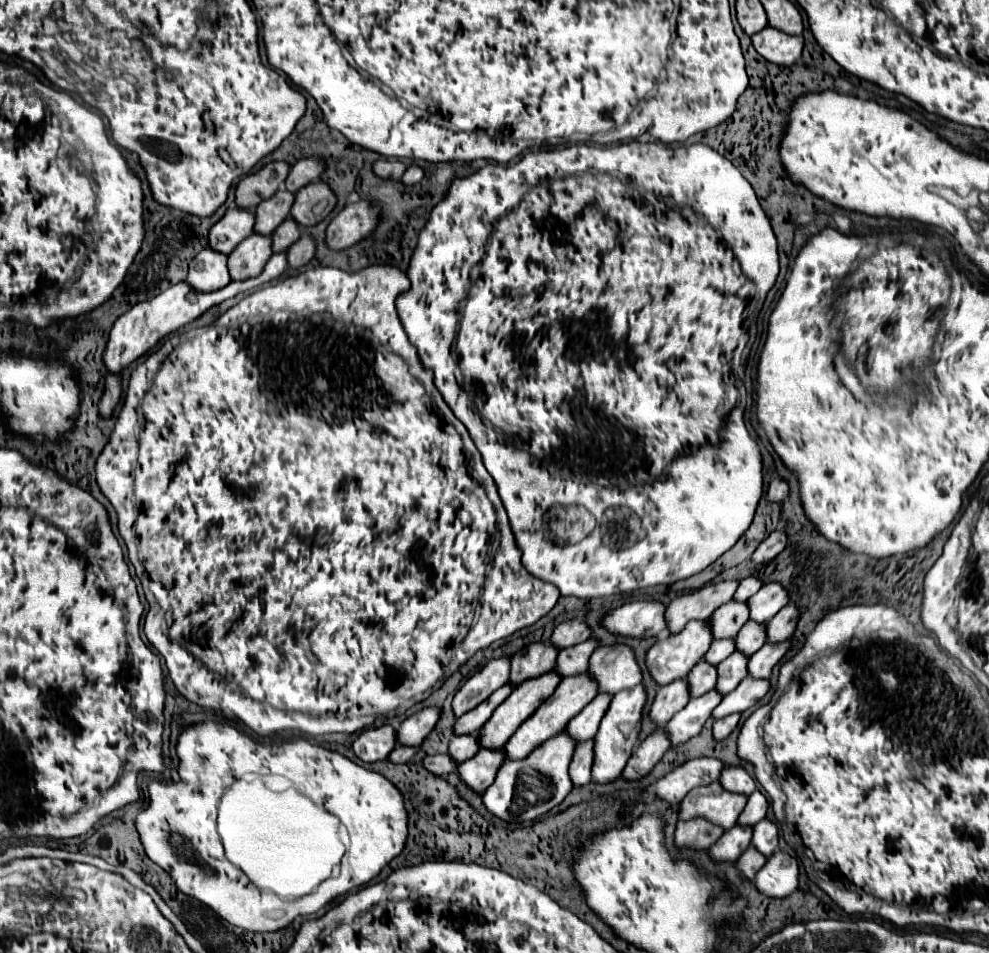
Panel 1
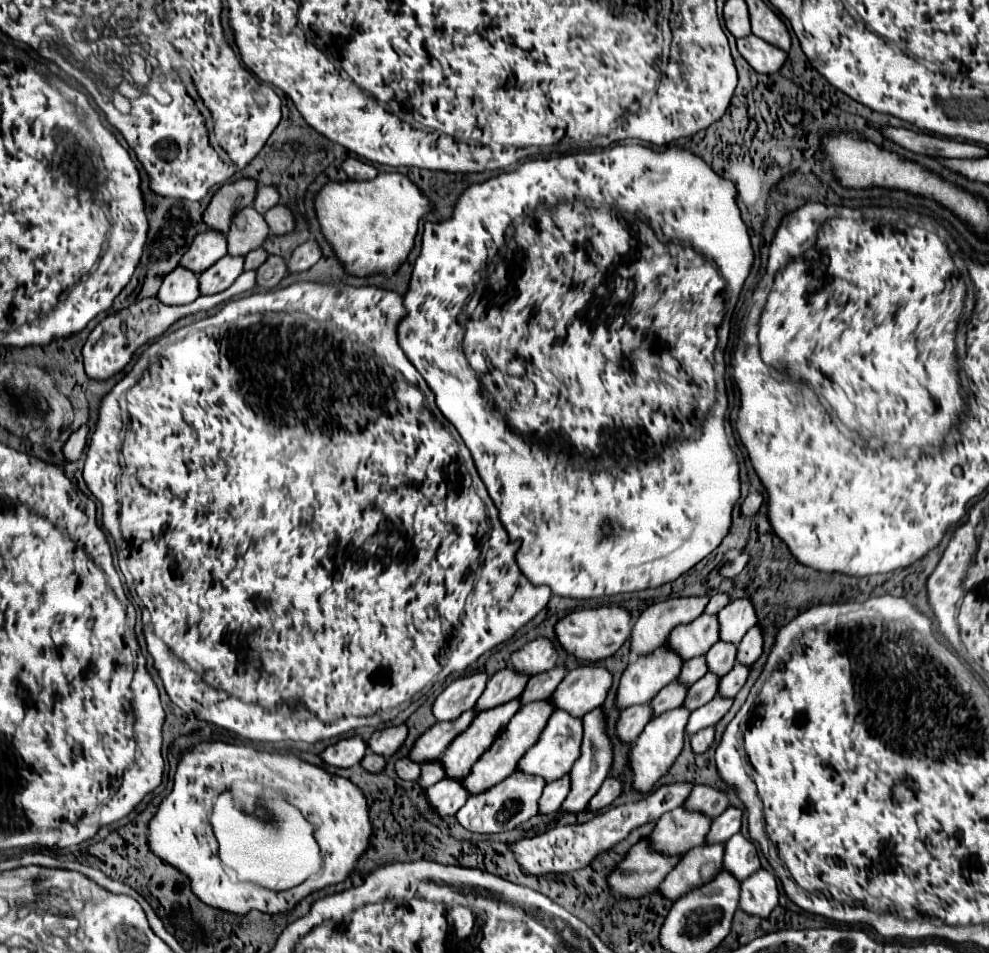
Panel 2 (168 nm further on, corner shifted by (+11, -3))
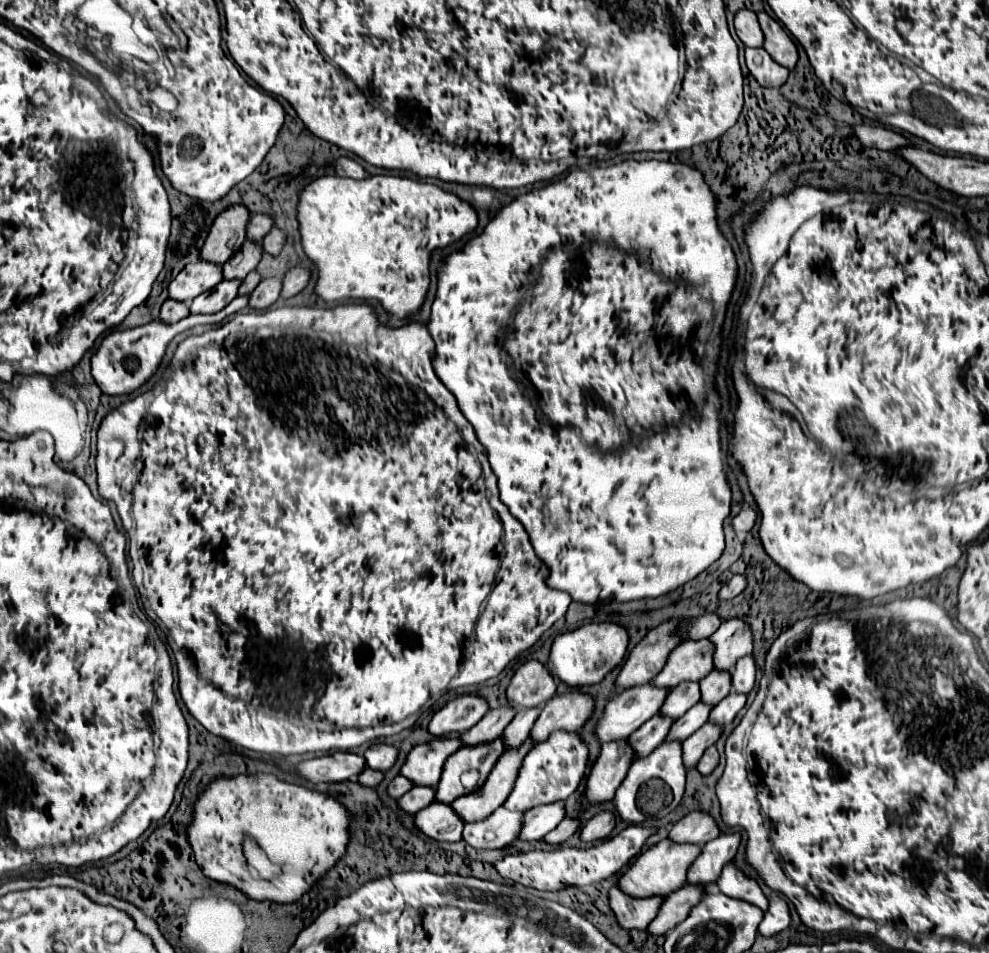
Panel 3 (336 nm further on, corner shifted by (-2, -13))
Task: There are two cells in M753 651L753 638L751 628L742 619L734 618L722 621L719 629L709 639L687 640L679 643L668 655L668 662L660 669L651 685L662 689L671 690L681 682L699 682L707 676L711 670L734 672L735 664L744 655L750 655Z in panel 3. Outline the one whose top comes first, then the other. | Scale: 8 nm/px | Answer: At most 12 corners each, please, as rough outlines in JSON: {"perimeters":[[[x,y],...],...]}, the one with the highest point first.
{"perimeters":[[[722,621],[709,641],[713,670],[734,672],[753,651],[751,628]],[[709,639],[679,643],[651,685],[671,690],[713,670]]]}

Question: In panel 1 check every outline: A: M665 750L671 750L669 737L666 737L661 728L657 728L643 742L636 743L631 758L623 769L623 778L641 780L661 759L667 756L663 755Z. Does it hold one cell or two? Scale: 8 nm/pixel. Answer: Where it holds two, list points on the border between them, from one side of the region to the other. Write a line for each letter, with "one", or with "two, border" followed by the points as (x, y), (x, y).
A: one

